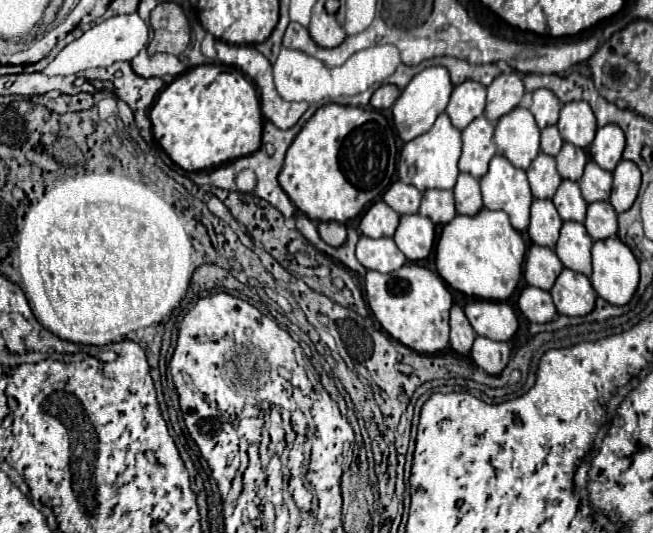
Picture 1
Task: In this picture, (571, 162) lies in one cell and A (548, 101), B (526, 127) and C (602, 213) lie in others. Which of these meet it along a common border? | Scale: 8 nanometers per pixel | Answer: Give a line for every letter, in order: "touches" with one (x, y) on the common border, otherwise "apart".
A: apart
B: apart
C: apart

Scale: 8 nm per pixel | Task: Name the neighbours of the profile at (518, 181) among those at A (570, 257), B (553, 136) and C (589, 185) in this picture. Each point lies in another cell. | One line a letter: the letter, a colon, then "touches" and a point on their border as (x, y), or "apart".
A: apart
B: apart
C: apart

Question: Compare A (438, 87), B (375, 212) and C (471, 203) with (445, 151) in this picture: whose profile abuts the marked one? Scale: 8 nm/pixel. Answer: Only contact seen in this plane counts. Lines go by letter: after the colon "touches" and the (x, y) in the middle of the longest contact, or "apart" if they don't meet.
A: touches (425, 131)
B: apart
C: touches (456, 180)

